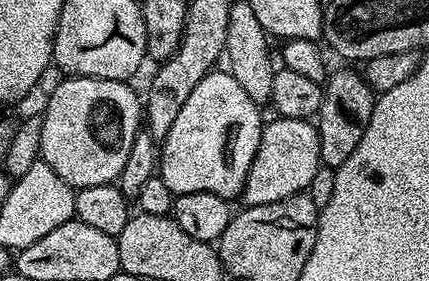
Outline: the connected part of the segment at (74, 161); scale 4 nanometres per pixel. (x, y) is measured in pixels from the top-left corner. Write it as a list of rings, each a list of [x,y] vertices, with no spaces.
[[[69,76],[50,94],[41,116],[40,159],[73,189],[111,184],[121,175],[123,165],[127,163],[127,154],[131,154],[131,142],[135,142],[135,134],[143,128],[143,100],[139,92],[137,96],[133,86],[124,80]]]

